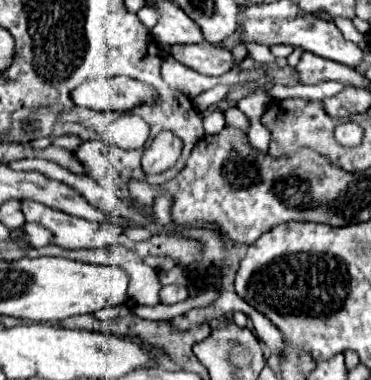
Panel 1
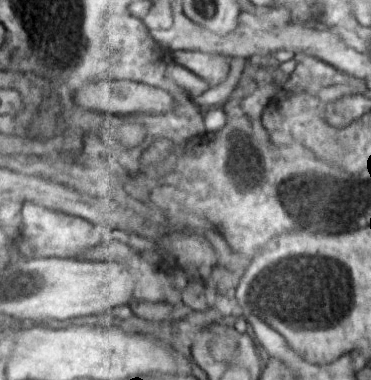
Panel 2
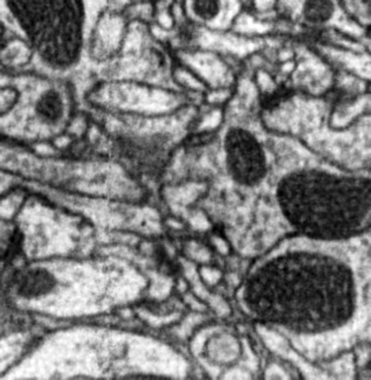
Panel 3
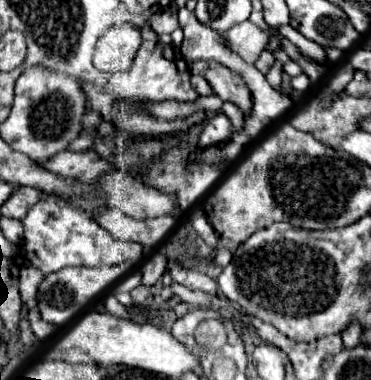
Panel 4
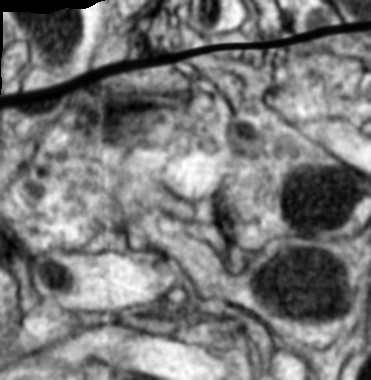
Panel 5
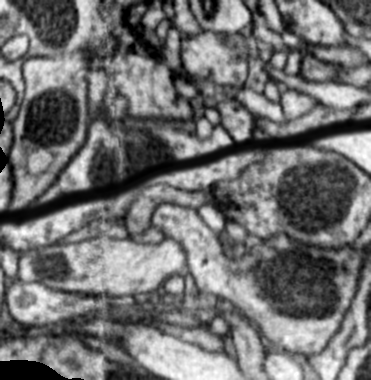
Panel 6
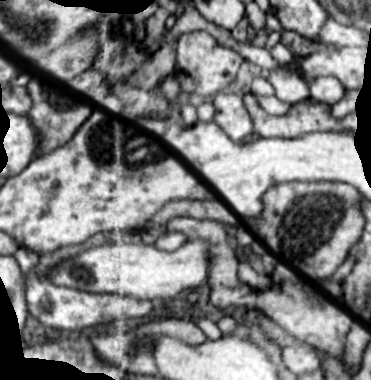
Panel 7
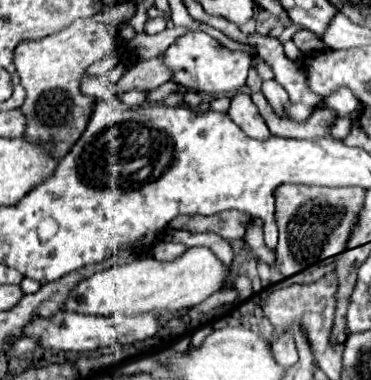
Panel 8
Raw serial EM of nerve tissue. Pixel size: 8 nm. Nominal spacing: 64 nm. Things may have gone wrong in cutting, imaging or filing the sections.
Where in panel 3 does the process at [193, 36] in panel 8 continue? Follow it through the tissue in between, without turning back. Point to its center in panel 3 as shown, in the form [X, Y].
[246, 24]

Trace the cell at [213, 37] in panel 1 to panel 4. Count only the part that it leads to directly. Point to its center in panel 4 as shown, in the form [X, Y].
[220, 7]

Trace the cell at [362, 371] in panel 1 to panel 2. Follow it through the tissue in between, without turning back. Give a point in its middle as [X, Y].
[370, 375]

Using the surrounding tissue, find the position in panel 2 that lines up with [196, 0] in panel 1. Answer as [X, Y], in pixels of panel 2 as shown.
[197, 4]

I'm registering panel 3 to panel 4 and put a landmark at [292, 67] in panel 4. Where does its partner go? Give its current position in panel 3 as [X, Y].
[279, 54]

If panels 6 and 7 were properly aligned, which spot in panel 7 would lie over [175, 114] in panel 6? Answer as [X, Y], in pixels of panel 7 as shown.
[162, 115]

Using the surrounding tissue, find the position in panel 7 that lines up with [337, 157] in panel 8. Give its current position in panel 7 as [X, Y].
[330, 151]

